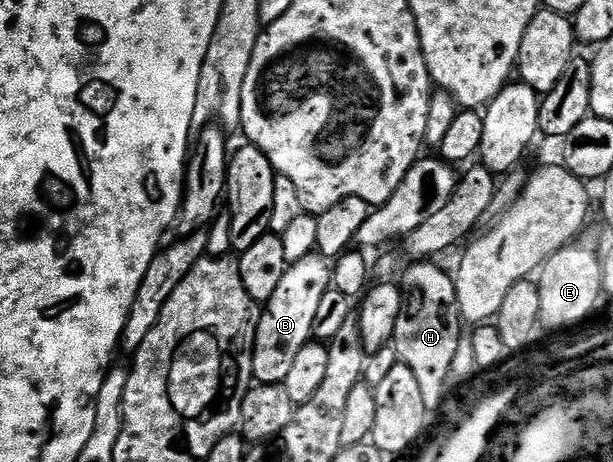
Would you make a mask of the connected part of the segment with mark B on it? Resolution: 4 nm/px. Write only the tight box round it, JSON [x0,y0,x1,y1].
[253,254,331,384]

